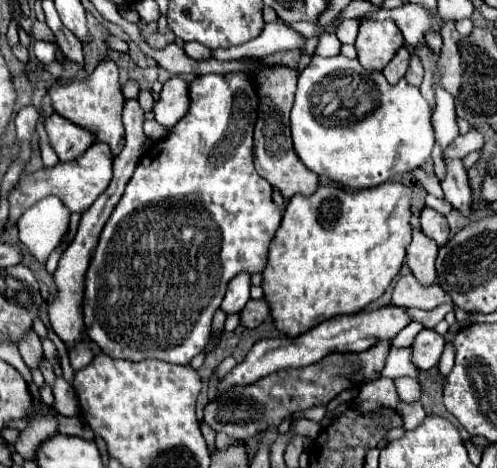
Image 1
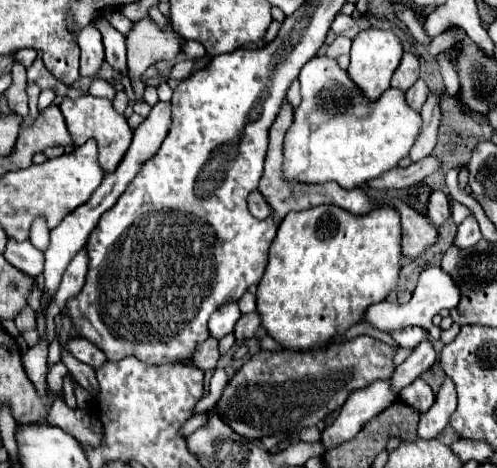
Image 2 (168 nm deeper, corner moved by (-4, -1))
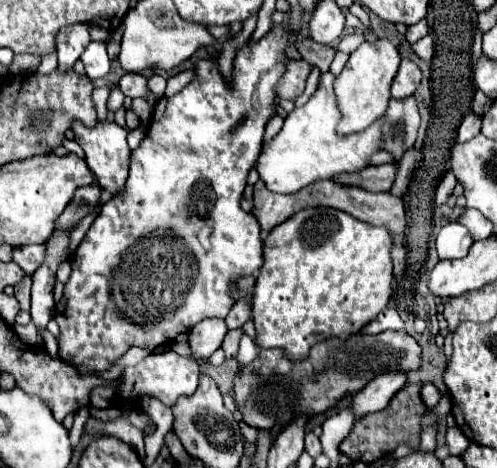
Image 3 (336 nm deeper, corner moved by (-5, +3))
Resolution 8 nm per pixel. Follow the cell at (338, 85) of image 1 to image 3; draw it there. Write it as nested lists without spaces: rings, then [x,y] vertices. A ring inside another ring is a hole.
[[[326,71],[320,77],[318,89],[308,99],[308,103],[288,113],[280,133],[262,147],[256,169],[260,173],[260,179],[266,183],[270,191],[296,193],[298,189],[314,181],[334,179],[342,173],[362,171],[370,165],[370,157],[384,149],[384,139],[386,139],[382,133],[384,117],[380,117],[360,133],[340,135],[336,131],[338,123],[342,121],[342,111],[338,109],[338,103],[336,103],[334,79],[336,77],[330,71]]]

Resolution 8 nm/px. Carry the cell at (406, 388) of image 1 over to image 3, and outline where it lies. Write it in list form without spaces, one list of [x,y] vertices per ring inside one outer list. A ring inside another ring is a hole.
[[[422,383],[422,389],[420,389],[420,395],[424,399],[424,403],[428,407],[434,407],[440,399],[440,391],[436,389],[436,385],[430,385],[430,383]]]

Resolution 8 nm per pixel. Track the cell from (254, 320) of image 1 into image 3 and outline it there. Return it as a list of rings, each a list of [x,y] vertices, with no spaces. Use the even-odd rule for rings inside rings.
[[[238,327],[238,329],[232,329],[226,333],[224,337],[224,343],[222,343],[222,349],[226,351],[226,357],[234,357],[238,353],[238,343],[240,343],[240,337],[244,335],[244,329]]]

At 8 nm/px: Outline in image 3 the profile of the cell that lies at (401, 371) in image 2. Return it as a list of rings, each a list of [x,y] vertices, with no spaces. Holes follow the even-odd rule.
[[[386,371],[378,377],[374,377],[374,381],[370,381],[366,385],[366,389],[352,395],[350,405],[356,413],[356,417],[364,417],[366,413],[382,411],[390,403],[390,399],[406,385],[406,381],[408,381],[408,373],[404,373],[404,371]]]

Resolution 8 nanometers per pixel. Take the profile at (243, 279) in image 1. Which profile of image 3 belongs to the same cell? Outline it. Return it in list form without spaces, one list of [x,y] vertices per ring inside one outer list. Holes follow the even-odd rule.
[[[210,317],[200,321],[192,331],[190,331],[190,347],[196,357],[210,357],[224,341],[228,327],[224,319]]]

